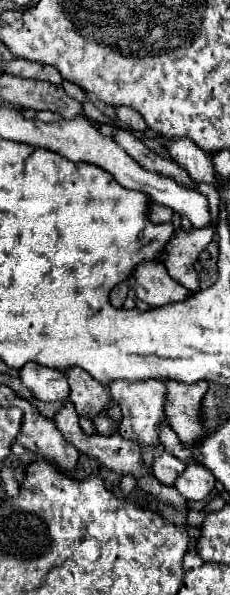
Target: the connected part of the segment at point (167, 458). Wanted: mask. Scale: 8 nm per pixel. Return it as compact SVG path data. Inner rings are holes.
M163 452L153 462L153 474L155 474L155 478L159 482L163 482L163 484L169 484L169 486L179 478L179 474L183 470L185 470L185 462L181 462L179 458L171 456L169 452Z

